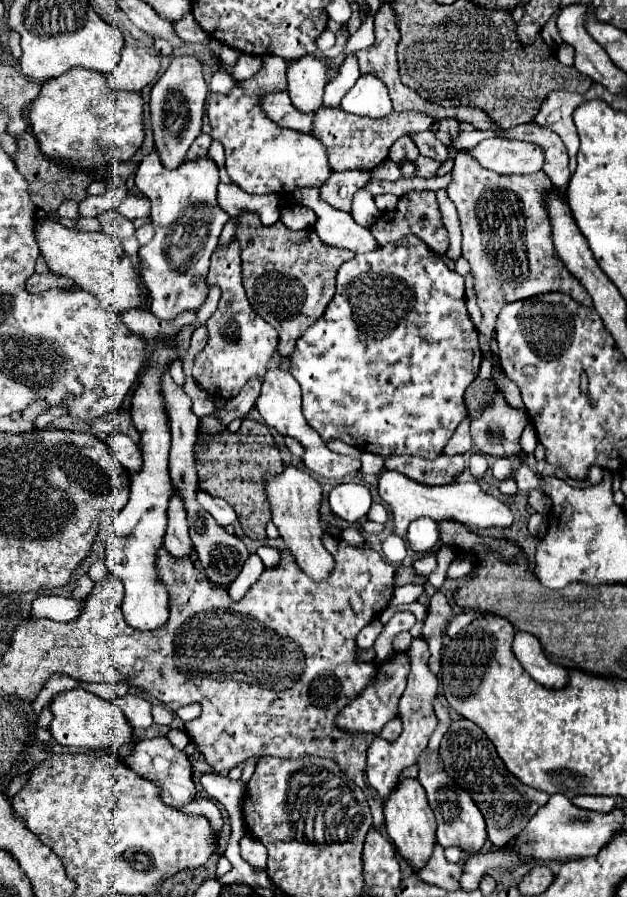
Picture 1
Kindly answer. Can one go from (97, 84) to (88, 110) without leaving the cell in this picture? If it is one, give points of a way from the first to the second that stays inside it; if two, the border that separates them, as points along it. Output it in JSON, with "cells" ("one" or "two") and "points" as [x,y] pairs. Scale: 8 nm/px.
{"cells":"one","points":[[101,107]]}

